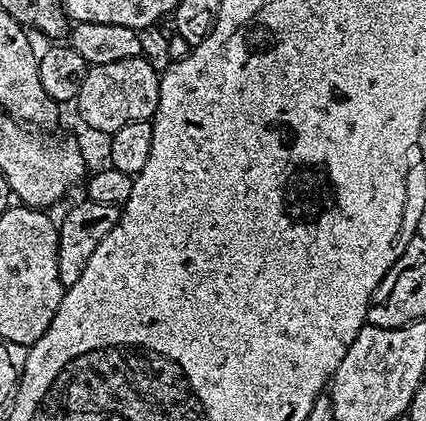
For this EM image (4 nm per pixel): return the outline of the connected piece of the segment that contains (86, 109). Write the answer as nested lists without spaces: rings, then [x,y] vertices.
[[[143,56],[90,66],[77,98],[79,117],[104,135],[116,133],[125,123],[151,121],[159,106],[159,79],[160,74]]]

